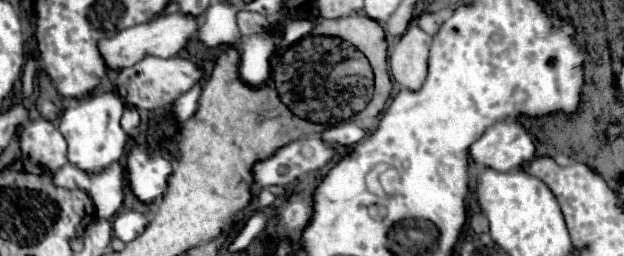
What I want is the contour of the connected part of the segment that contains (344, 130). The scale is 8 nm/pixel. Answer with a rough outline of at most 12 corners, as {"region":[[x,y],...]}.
{"region":[[343,122],[325,130],[329,144],[357,144],[365,130],[355,122]]}

